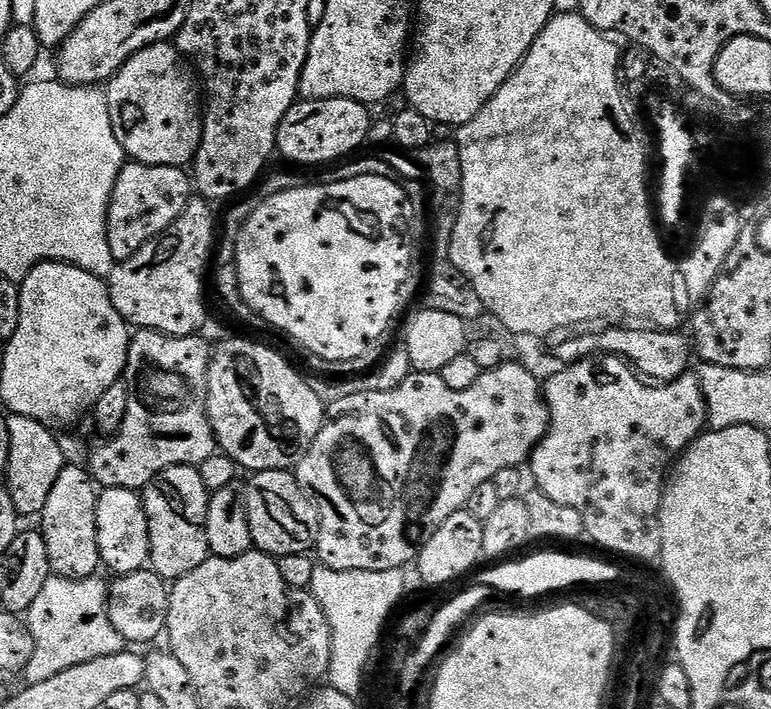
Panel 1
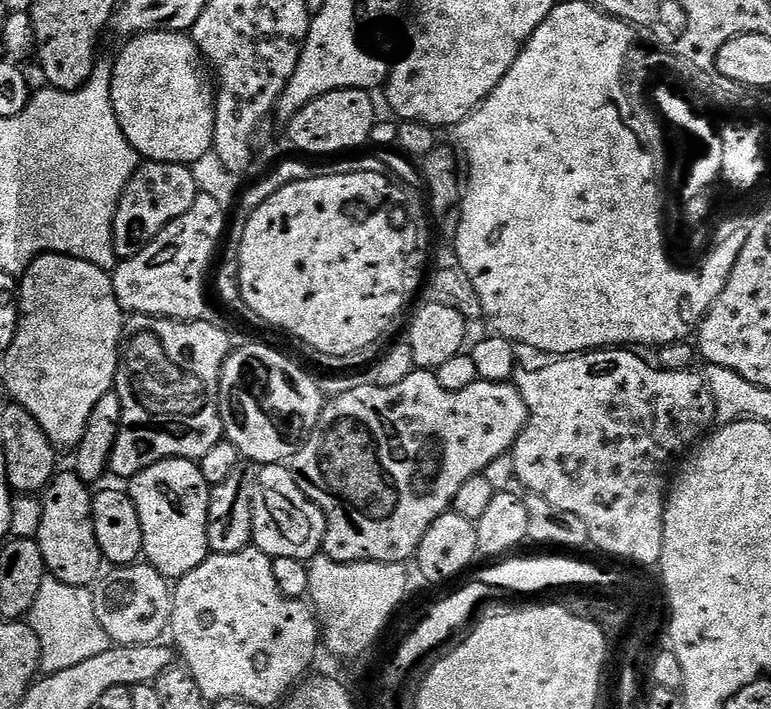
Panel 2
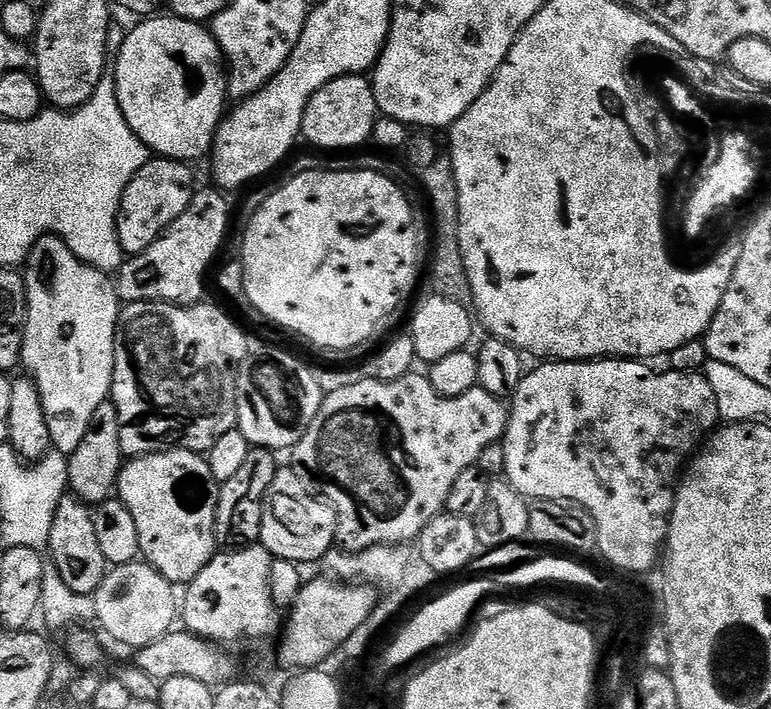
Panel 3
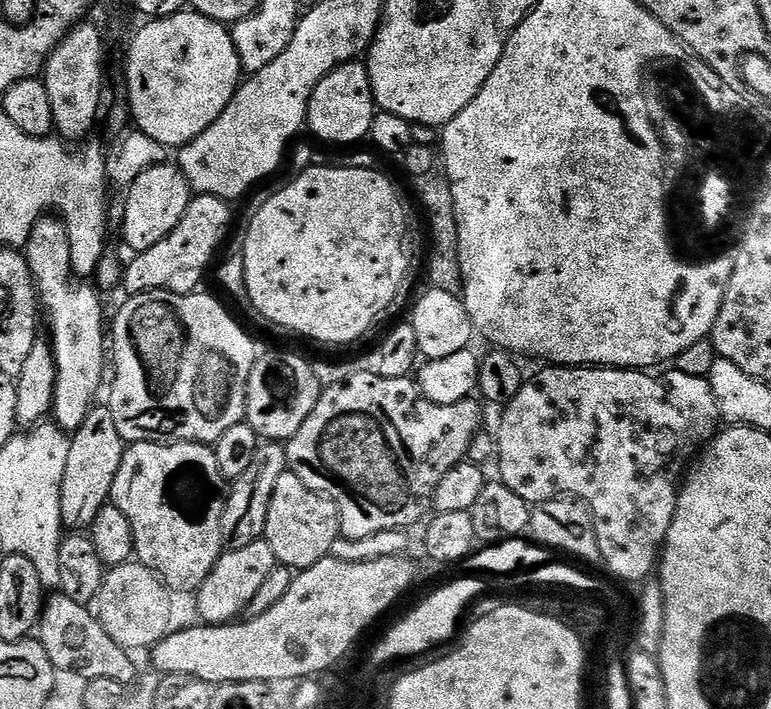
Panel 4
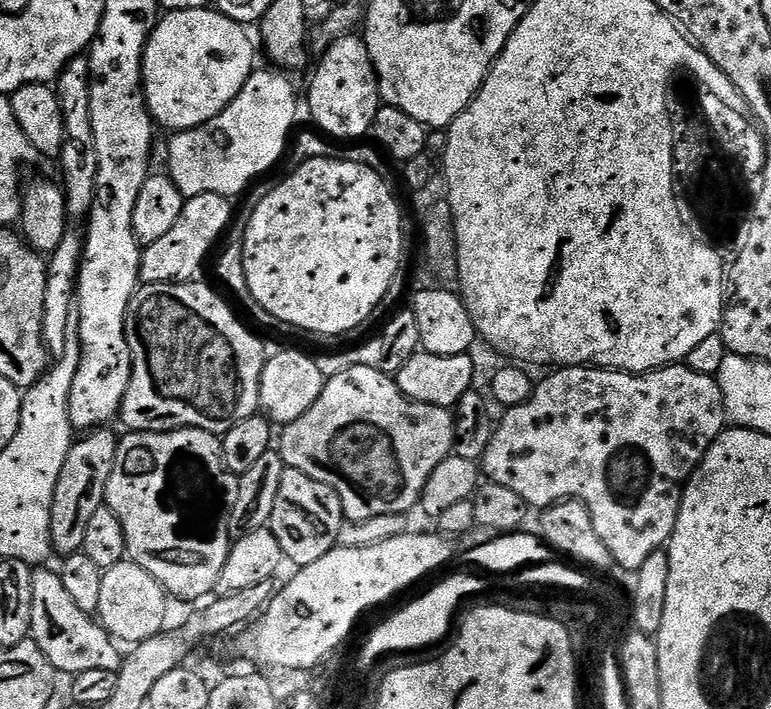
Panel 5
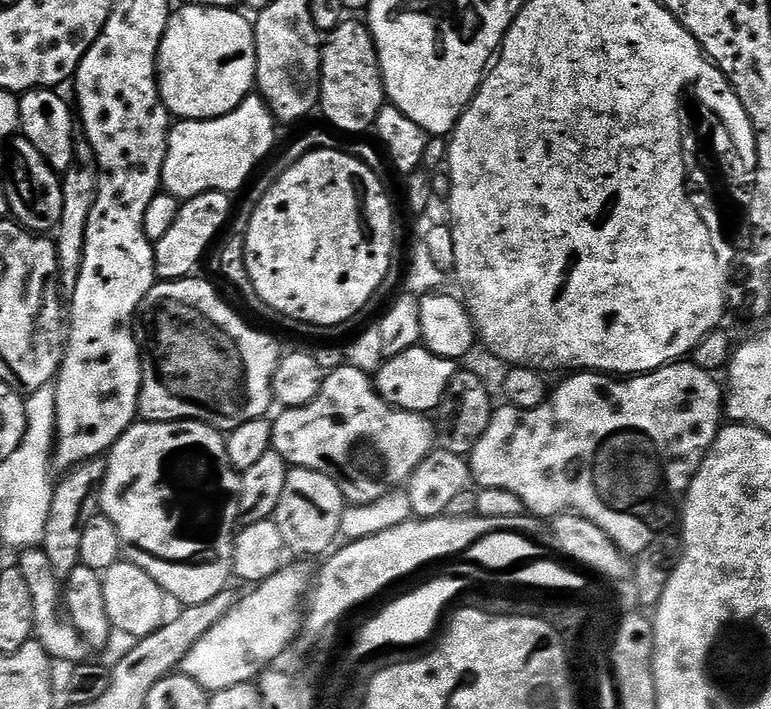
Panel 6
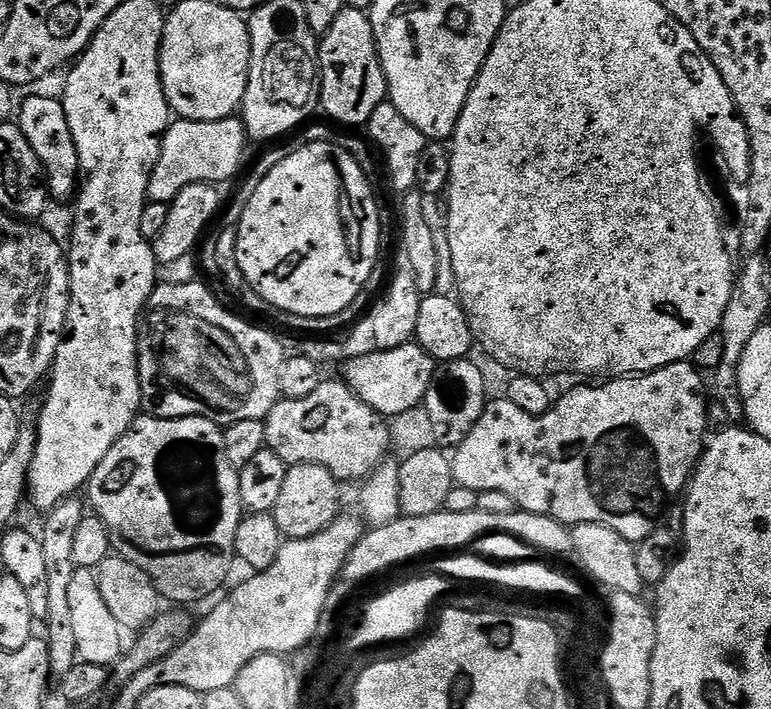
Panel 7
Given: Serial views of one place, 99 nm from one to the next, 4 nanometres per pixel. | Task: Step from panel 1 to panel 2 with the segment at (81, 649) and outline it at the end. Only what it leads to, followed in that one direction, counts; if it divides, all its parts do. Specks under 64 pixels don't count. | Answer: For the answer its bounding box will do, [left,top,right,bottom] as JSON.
[30,578,110,674]

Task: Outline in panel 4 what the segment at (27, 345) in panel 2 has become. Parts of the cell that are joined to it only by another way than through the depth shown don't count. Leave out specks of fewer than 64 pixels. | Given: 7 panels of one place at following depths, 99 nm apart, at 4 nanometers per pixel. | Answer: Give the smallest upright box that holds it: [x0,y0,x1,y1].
[22,214,106,434]

